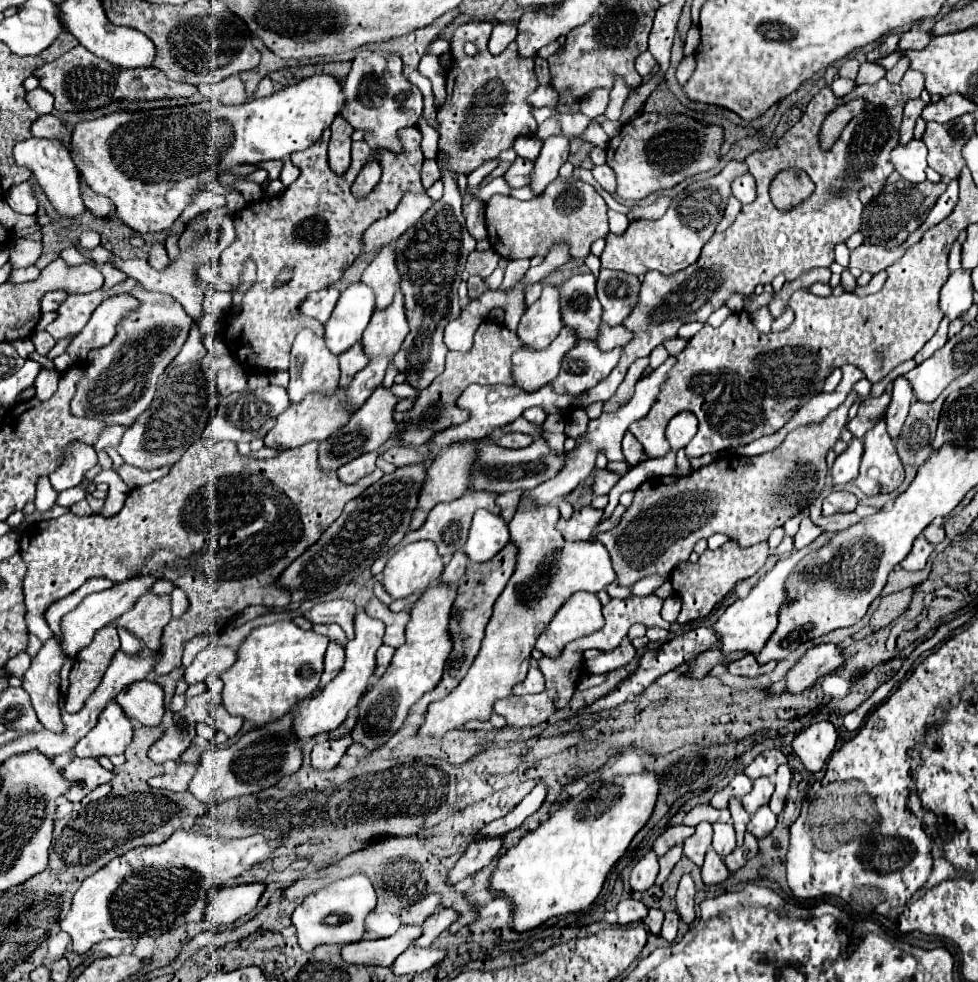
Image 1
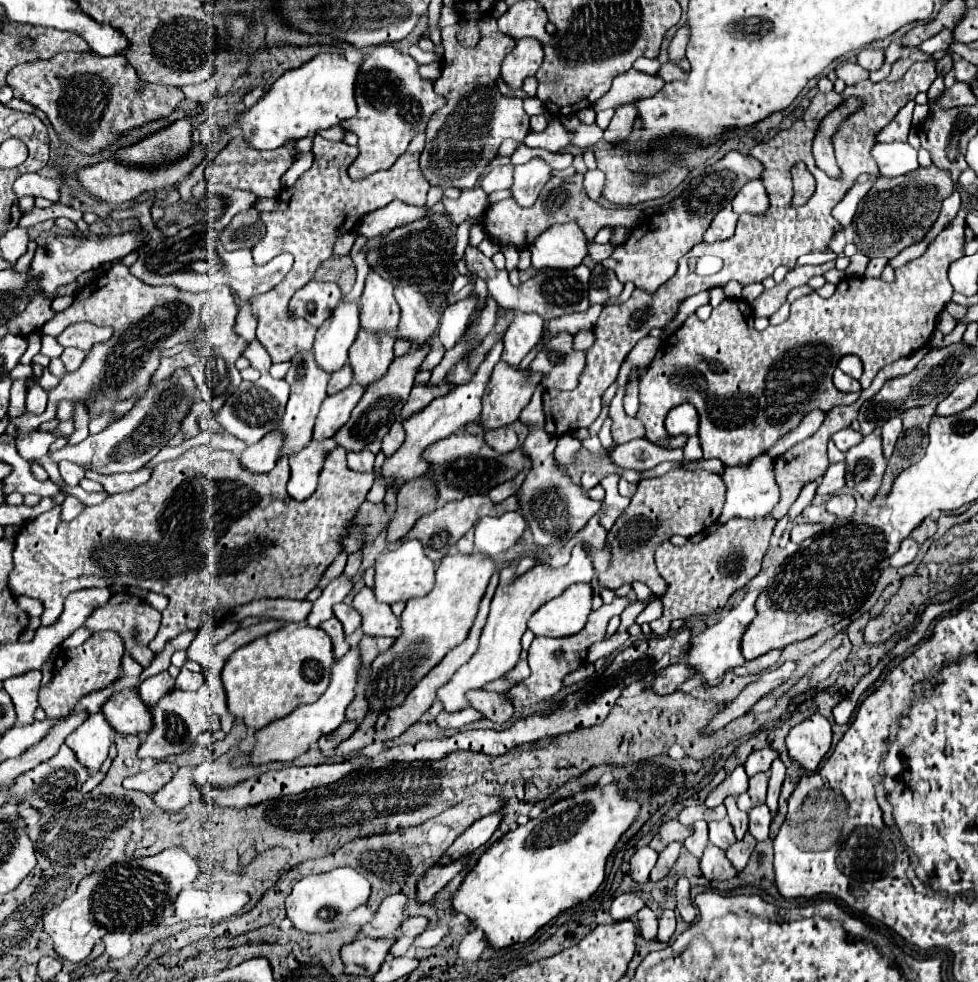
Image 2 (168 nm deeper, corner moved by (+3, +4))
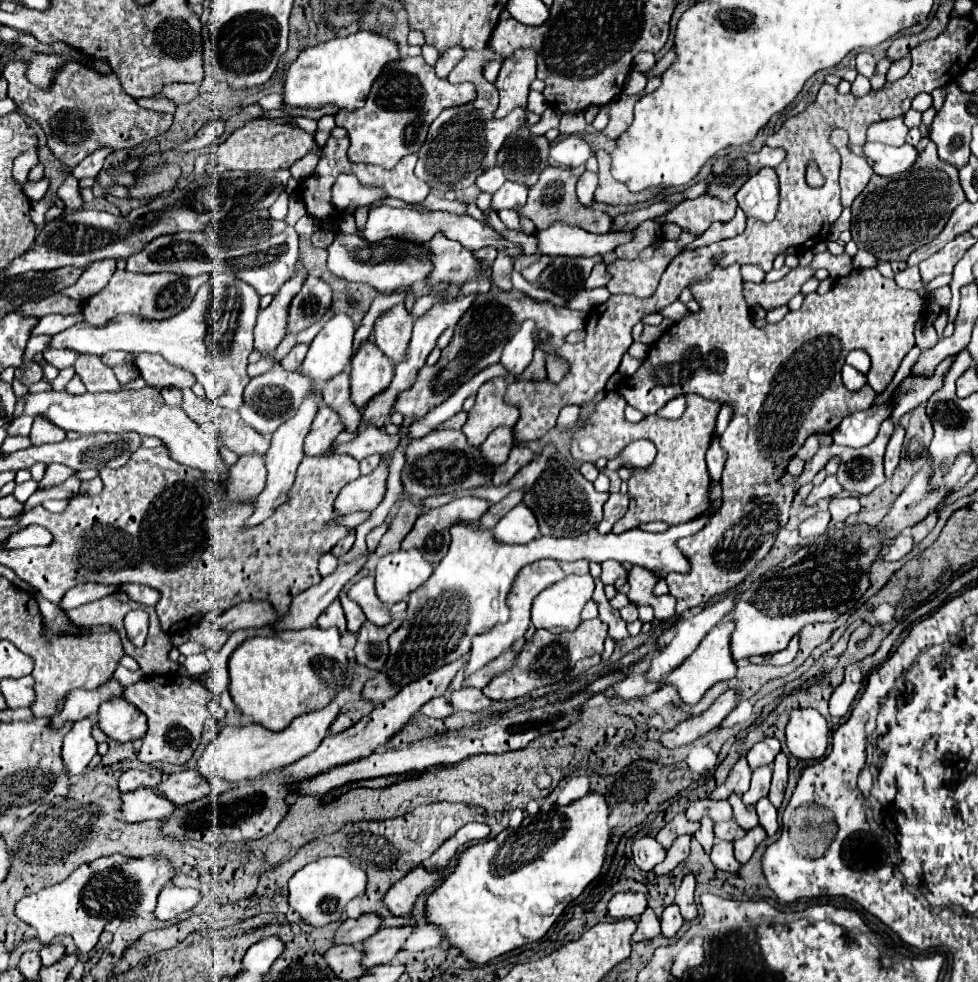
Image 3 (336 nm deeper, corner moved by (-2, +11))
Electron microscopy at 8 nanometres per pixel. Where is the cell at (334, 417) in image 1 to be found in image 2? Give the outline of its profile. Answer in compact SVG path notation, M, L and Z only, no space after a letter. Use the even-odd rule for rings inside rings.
M275 429L267 433L259 443L249 445L243 451L239 461L255 473L267 473L275 467L275 461L283 449L283 443L285 443L285 433L281 429Z

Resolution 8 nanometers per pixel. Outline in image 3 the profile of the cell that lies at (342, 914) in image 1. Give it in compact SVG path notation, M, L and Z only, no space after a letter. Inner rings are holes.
M320 858L316 862L310 862L302 870L298 870L290 878L288 888L290 888L288 904L302 916L302 920L312 926L326 926L340 918L344 906L352 898L364 894L366 874L364 870L352 866L346 858Z

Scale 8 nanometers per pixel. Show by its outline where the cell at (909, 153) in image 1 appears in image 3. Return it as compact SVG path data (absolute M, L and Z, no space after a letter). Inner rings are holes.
M868 142L862 146L864 156L870 158L872 170L878 176L894 176L898 172L908 170L908 166L912 166L912 162L916 160L916 148L902 144L902 146L884 146L884 144L876 144L876 142Z

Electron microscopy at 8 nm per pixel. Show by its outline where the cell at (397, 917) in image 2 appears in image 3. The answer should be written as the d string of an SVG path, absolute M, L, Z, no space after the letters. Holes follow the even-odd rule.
M364 914L356 920L346 920L338 926L334 934L334 944L360 944L380 928L380 918L376 914Z

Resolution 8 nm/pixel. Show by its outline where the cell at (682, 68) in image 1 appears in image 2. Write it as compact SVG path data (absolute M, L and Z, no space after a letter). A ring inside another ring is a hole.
M629 69L627 73L619 75L613 81L613 89L607 91L607 95L603 95L597 103L595 103L595 111L601 109L617 109L623 103L629 103L633 99L643 99L643 97L651 97L655 95L661 87L665 85L665 81L657 75L647 75L647 73L639 73L635 69Z

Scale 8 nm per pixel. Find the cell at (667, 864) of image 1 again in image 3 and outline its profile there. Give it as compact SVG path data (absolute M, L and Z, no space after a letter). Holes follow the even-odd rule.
M680 836L676 838L676 842L672 844L672 848L666 854L666 860L660 862L658 866L654 866L654 874L668 874L672 872L680 862L684 862L690 854L690 836Z

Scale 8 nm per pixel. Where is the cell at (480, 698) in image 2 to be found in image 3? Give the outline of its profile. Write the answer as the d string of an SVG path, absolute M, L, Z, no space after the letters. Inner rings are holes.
M460 688L454 690L452 696L448 696L448 702L456 708L456 710L468 710L468 712L482 712L482 710L490 710L492 700L484 698L482 690L478 688Z

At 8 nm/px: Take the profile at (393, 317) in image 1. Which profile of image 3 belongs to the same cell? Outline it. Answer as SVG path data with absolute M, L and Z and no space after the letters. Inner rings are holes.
M364 342L352 358L350 400L362 410L374 396L384 392L392 380L394 364L380 352L376 344Z

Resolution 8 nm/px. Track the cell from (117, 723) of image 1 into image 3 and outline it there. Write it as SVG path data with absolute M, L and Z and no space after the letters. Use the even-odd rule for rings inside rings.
M88 718L78 720L72 724L70 732L64 736L62 742L62 760L66 764L66 772L70 776L82 774L82 770L88 766L92 756L96 754L96 740L90 736L92 724Z

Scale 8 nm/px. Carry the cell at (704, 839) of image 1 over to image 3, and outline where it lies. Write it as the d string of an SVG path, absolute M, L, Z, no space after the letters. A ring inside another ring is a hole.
M702 818L700 824L702 824L702 826L700 826L700 830L694 834L694 838L702 844L702 848L706 850L706 854L710 854L712 844L714 844L714 832L712 832L714 822L712 822L710 818Z

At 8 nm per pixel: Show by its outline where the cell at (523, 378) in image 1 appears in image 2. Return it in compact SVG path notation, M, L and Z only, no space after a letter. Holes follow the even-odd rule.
M499 361L491 375L491 385L487 385L487 397L483 397L483 417L479 419L479 423L485 429L499 429L499 427L515 423L519 419L519 413L527 407L535 387L541 383L541 379L543 379L543 373L539 373L539 371L519 369L515 365Z

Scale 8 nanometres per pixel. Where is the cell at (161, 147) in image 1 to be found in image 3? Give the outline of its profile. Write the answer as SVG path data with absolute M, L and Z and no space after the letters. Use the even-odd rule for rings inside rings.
M358 30L348 36L338 36L314 48L306 48L290 66L284 84L284 102L288 108L322 108L336 104L356 110L364 106L374 80L386 64L400 60L398 42L370 30Z

